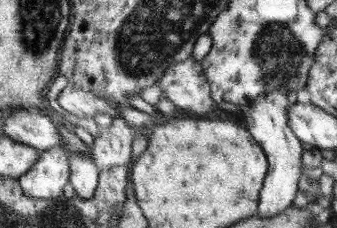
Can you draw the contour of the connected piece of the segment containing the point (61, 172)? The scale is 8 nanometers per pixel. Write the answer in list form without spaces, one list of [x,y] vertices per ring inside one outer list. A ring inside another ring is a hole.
[[[62,145],[42,151],[40,160],[19,180],[23,192],[36,199],[63,197],[66,184],[71,183],[71,160]]]

